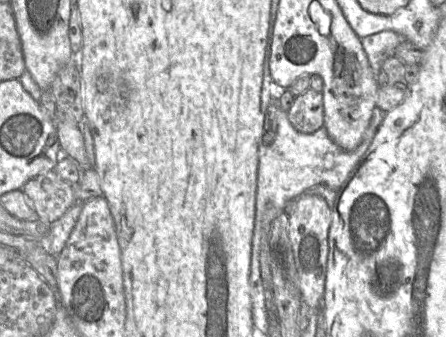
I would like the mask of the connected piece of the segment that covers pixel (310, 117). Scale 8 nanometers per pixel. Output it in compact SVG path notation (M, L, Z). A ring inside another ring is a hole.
M309 88L296 96L288 111L288 118L292 126L301 133L310 134L320 129L324 124L322 93Z

